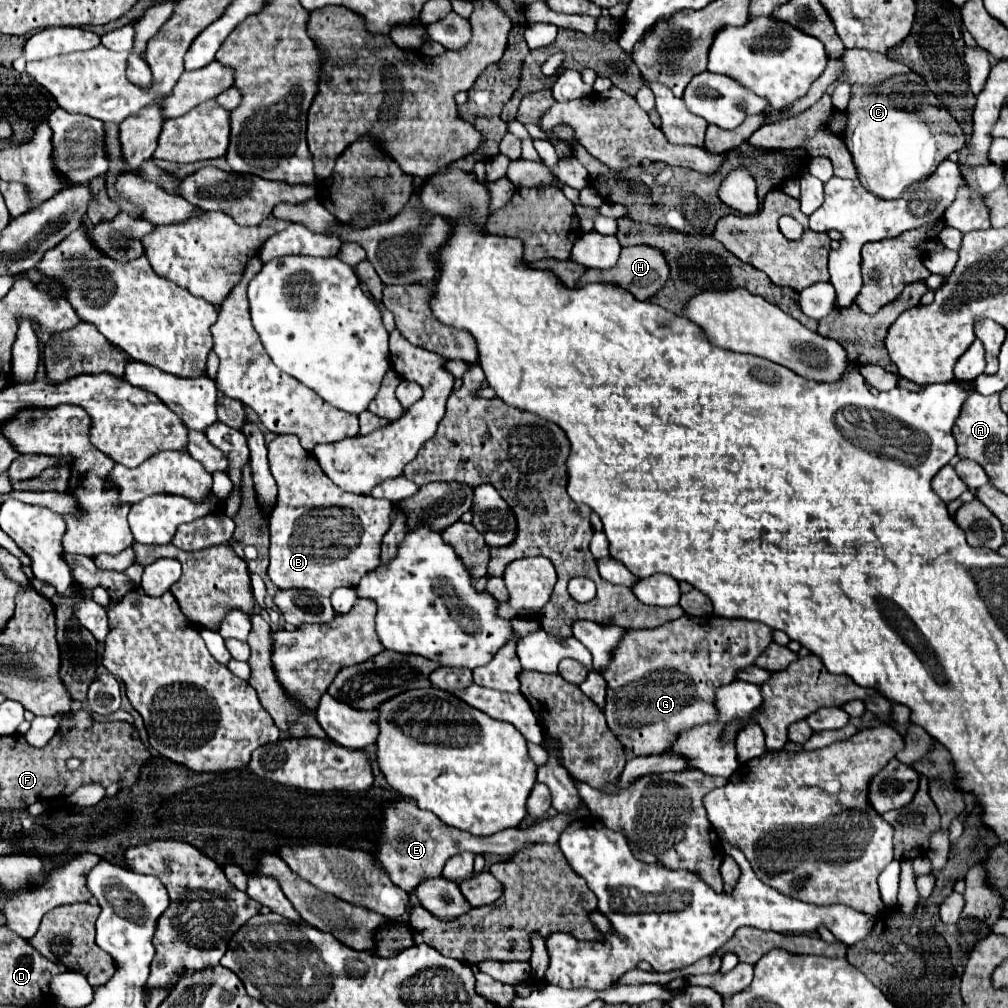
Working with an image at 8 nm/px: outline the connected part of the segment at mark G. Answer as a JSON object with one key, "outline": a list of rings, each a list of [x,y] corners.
{"outline":[[[682,615],[654,629],[626,629],[620,645],[612,651],[612,659],[600,675],[606,679],[606,707],[604,715],[610,731],[634,755],[658,755],[666,751],[676,735],[698,723],[716,721],[714,691],[736,679],[734,671],[754,665],[756,657],[772,643],[772,629],[760,621],[724,619],[724,617],[692,617]]]}

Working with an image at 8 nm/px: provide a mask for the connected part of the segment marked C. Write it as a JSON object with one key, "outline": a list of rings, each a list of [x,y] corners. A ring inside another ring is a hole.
{"outline":[[[914,71],[892,75],[876,87],[852,87],[844,143],[854,159],[858,181],[870,193],[880,199],[898,199],[906,187],[930,177],[938,151],[934,137],[942,159],[964,147],[960,125],[944,107],[938,107],[936,95]]]}

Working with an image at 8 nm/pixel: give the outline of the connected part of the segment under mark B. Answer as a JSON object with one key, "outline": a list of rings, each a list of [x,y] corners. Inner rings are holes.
{"outline":[[[278,435],[278,439],[268,445],[268,461],[278,483],[278,503],[270,515],[270,581],[280,589],[300,587],[324,597],[330,597],[338,587],[356,587],[360,579],[380,563],[380,545],[392,525],[394,505],[388,499],[340,491],[340,487],[324,475],[314,455],[304,451],[294,435]]]}

